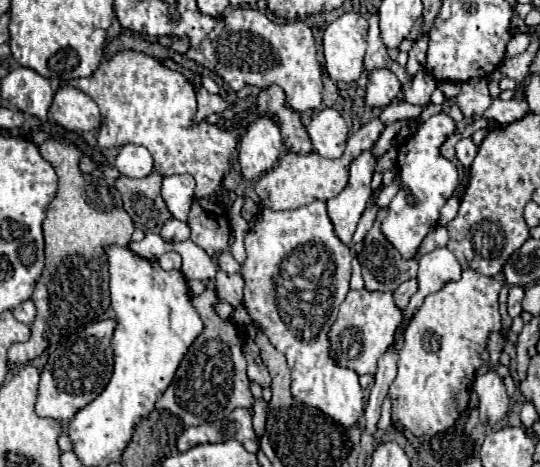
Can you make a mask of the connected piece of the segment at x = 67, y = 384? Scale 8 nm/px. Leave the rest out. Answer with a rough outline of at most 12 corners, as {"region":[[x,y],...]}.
{"region":[[116,321],[60,343],[36,413],[70,421],[108,385]]}

